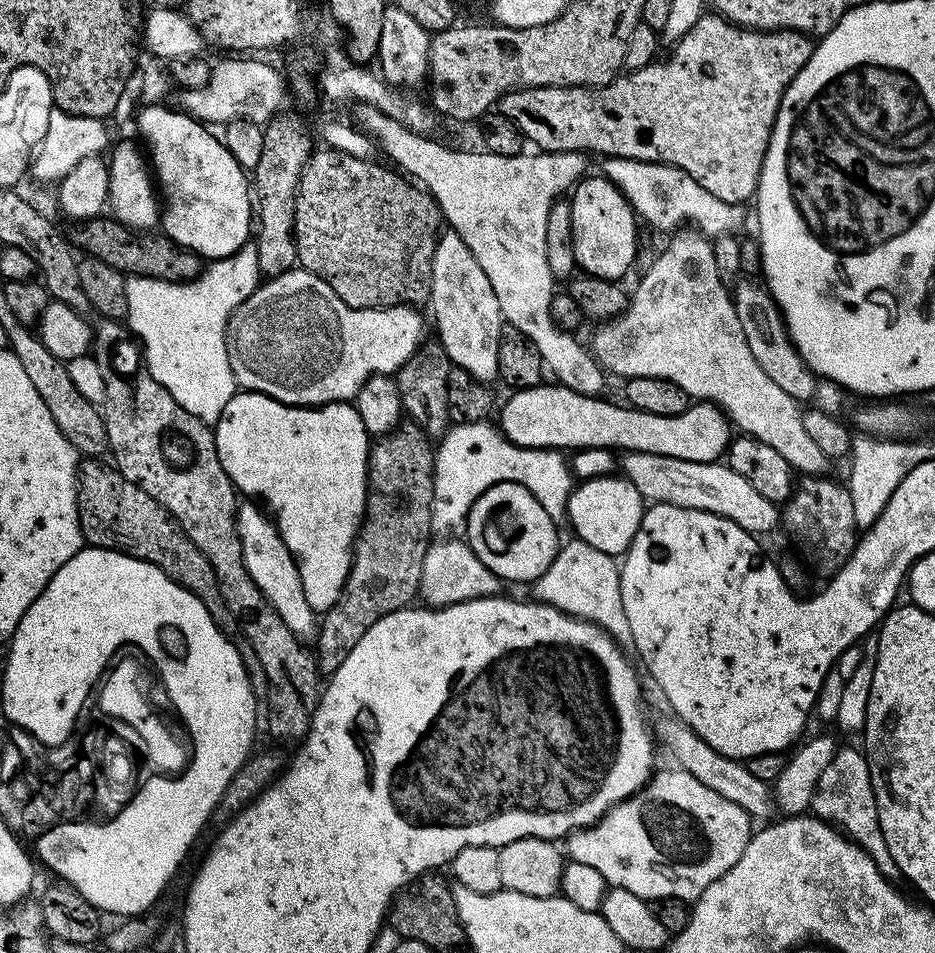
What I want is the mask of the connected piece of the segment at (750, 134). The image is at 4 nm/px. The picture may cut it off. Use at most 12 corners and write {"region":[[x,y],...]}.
{"region":[[705,14],[669,60],[500,100],[545,152],[756,194],[813,37]]}

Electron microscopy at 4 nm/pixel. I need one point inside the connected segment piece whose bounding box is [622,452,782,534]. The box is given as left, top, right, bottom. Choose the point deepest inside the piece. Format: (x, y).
(711, 487)

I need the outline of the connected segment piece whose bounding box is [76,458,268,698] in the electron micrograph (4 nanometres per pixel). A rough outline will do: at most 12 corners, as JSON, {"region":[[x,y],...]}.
{"region":[[115,467],[76,472],[85,541],[150,562],[206,606],[252,692],[266,669],[214,566],[167,510]]}

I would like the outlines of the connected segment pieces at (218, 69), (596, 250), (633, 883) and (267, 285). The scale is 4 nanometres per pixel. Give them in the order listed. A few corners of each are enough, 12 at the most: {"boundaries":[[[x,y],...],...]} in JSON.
{"boundaries":[[[260,58],[216,60],[210,82],[181,91],[194,120],[261,126],[290,88]],[[608,178],[570,196],[577,267],[620,280],[638,218]],[[681,770],[567,837],[644,901],[694,902],[742,858],[747,810]],[[299,266],[228,319],[237,385],[348,402],[415,354],[412,306],[351,308]]]}

